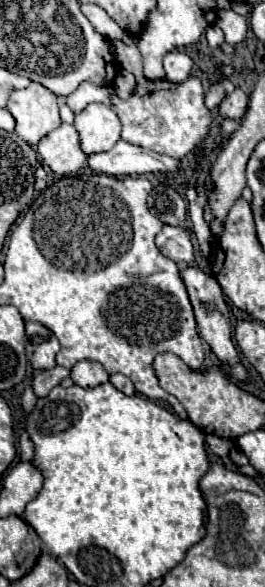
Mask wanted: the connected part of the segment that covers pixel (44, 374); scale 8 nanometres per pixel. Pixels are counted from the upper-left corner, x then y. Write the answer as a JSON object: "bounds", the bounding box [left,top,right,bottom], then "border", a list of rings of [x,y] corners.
{"bounds":[34,365,70,397],"border":[[[56,365],[56,367],[48,369],[48,371],[40,371],[40,373],[34,377],[34,393],[36,393],[36,397],[48,395],[56,385],[60,385],[60,381],[62,381],[64,377],[68,377],[69,375],[70,369],[60,367],[60,365]]]}

